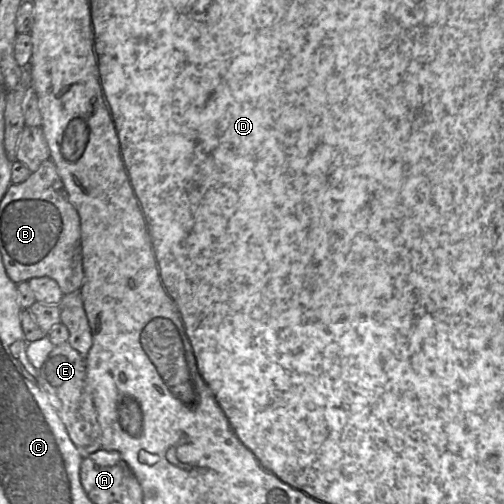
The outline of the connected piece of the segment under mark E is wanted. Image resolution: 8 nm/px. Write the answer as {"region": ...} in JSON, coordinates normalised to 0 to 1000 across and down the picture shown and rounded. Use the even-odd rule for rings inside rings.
{"region":[[[131,679],[109,687],[77,734],[81,762],[115,817],[135,865],[167,911],[200,891],[200,851],[171,742],[171,710]]]}

